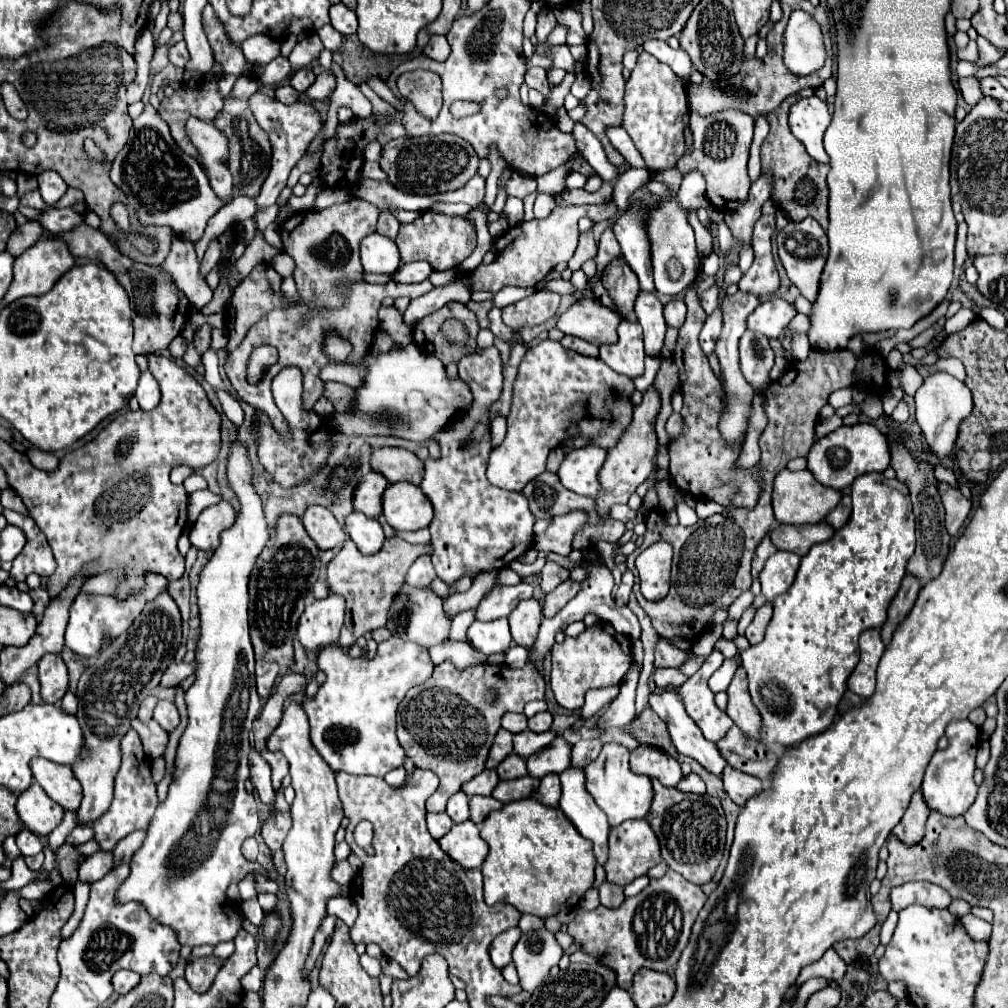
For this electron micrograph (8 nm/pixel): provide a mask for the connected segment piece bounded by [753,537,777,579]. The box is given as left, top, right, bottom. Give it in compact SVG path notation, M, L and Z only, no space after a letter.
M765 537L765 539L759 543L759 547L757 547L757 551L755 551L755 557L753 557L753 579L759 577L759 573L761 573L763 565L765 565L765 561L767 561L775 551L777 551L777 549L771 545L769 537Z

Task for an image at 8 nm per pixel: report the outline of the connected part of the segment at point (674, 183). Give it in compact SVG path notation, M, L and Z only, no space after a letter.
M673 167L673 169L667 169L667 171L659 171L659 173L655 173L653 175L657 181L663 181L663 183L667 183L669 187L671 187L671 195L675 195L677 193L677 189L679 189L679 183L681 183L681 173L677 173L677 169Z

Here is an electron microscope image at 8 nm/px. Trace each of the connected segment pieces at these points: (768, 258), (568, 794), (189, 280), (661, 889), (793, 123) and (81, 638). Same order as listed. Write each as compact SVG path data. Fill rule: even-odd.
M761 215L753 227L753 249L755 261L739 281L739 289L757 297L775 295L781 287L779 271L771 253L771 235L775 229L773 215Z
M569 767L559 777L563 787L559 807L567 815L567 819L577 827L577 831L593 843L597 863L603 865L607 861L609 823L603 811L595 807L591 795L587 795L585 771L581 767Z
M175 237L171 253L161 267L175 279L177 287L181 291L185 291L187 299L197 309L205 307L211 301L213 291L205 283L205 279L199 275L199 261L197 261L197 255L195 255L191 241Z
M667 871L661 879L651 879L651 883L635 897L627 897L617 909L609 909L599 905L593 911L587 911L583 907L579 907L577 915L573 921L569 921L569 935L579 941L587 953L591 953L593 957L597 957L597 961L601 961L603 965L607 965L609 969L613 969L617 973L617 985L623 989L632 987L635 971L641 967L653 969L653 971L671 971L679 959L679 955L683 953L685 945L689 943L689 935L691 935L691 927L701 911L701 907L705 905L707 895L693 883L689 883L687 879L683 879L679 873L675 871ZM673 911L679 911L683 917L683 925L679 931L673 931Z
M797 95L797 101L791 105L789 111L789 127L793 135L805 145L807 153L819 163L829 163L829 157L823 149L823 133L829 123L831 113L827 111L827 105L821 99L817 99L815 95Z
M147 573L143 577L143 589L137 593L131 593L127 599L117 599L113 595L87 595L87 593L77 595L69 611L71 615L65 631L65 645L81 657L99 655L103 645L107 645L111 639L117 639L121 633L125 633L135 621L135 617L143 611L143 605L161 593L167 593L167 579L163 575Z

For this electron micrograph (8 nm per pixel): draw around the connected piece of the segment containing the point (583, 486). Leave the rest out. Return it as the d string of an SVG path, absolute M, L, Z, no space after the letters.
M597 445L573 449L567 453L557 475L569 491L595 499L595 495L599 495L599 469L605 459L607 451Z

